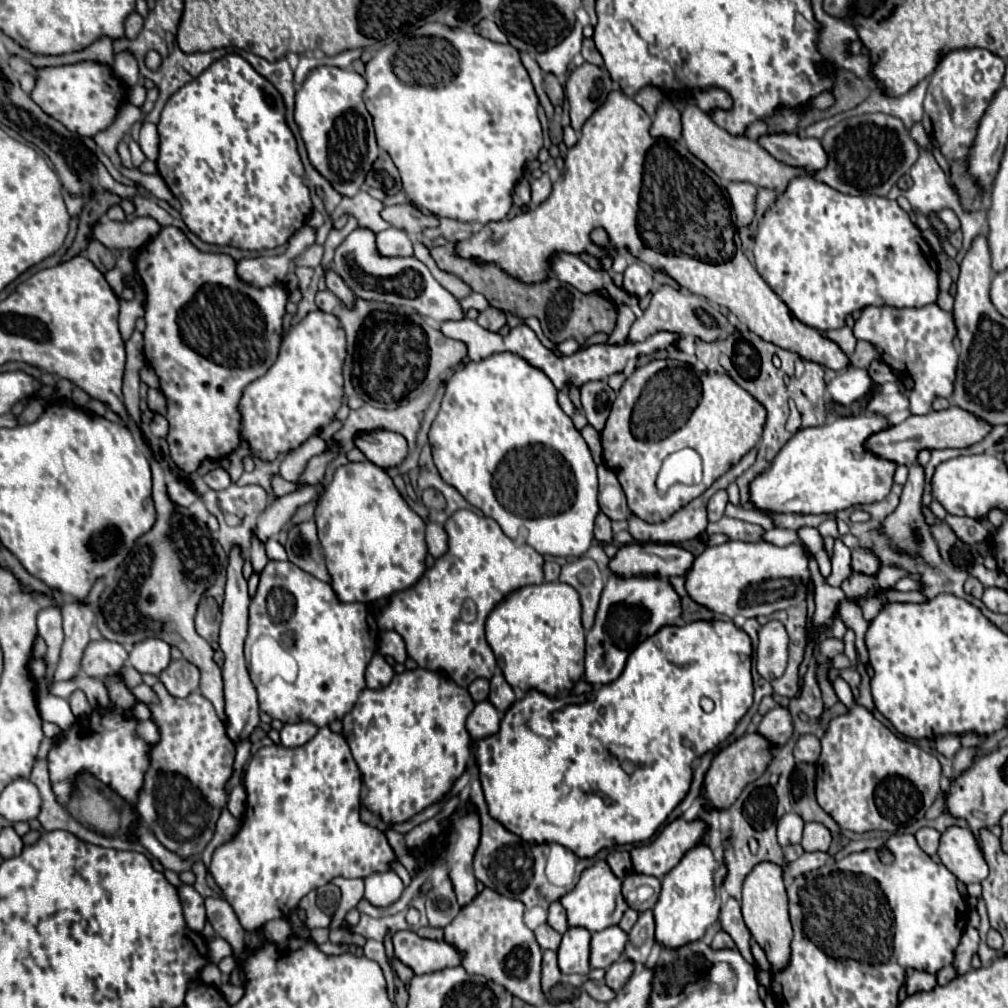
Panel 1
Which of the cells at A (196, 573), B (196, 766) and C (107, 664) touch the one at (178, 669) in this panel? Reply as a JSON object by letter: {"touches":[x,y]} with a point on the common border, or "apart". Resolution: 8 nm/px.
{"A":{"touches":[197,669]},"B":{"touches":[174,695]},"C":"apart"}

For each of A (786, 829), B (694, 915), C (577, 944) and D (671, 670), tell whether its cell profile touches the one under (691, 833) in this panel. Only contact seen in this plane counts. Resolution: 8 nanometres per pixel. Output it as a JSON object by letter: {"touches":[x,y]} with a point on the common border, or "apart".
{"A":"apart","B":{"touches":[682,857]},"C":"apart","D":{"touches":[652,837]}}

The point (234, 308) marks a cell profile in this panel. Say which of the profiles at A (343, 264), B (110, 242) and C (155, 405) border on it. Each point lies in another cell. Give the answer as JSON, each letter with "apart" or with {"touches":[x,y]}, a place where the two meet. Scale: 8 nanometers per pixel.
{"A":"apart","B":{"touches":[155,236]},"C":{"touches":[165,399]}}

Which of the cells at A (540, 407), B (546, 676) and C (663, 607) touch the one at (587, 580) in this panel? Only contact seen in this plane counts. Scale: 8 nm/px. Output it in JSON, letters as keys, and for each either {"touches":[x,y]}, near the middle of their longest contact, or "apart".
{"A":{"touches":[577,556]},"B":{"touches":[571,587]},"C":{"touches":[598,604]}}

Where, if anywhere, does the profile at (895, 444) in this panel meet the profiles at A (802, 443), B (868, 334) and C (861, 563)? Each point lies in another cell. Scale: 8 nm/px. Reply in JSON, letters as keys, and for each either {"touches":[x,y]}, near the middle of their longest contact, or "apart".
{"A":{"touches":[876,453]},"B":{"touches":[921,415]},"C":"apart"}

